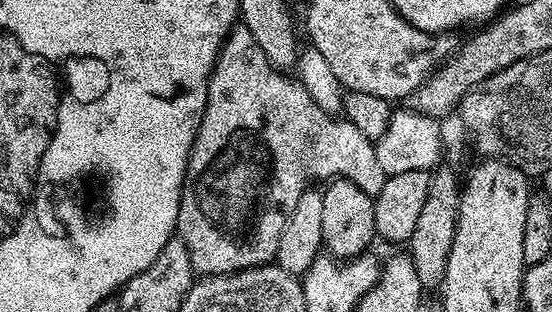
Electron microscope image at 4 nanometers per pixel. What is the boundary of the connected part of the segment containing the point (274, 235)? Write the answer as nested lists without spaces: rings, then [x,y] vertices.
[[[241,25],[235,26],[234,30],[227,35],[226,40],[222,42],[222,48],[218,54],[218,60],[214,63],[214,72],[210,74],[210,81],[208,83],[208,97],[206,98],[206,108],[202,114],[202,120],[198,126],[198,131],[194,134],[194,144],[190,150],[190,160],[186,166],[186,180],[182,183],[182,196],[180,197],[180,209],[178,210],[178,226],[176,228],[177,238],[184,241],[184,245],[188,245],[188,257],[192,257],[192,265],[194,266],[195,272],[199,276],[210,276],[210,275],[226,275],[232,274],[234,271],[246,270],[249,267],[264,266],[266,264],[273,264],[275,262],[274,254],[276,253],[276,245],[280,245],[280,233],[284,233],[284,225],[288,221],[288,217],[292,213],[292,209],[296,209],[296,203],[300,201],[302,194],[308,190],[311,186],[310,179],[322,179],[321,181],[329,181],[331,179],[336,179],[339,177],[345,177],[346,179],[352,181],[356,185],[360,185],[360,189],[364,189],[364,193],[376,196],[380,193],[380,189],[384,189],[386,180],[388,178],[388,172],[383,169],[380,165],[380,161],[376,158],[376,149],[374,148],[374,143],[368,137],[364,137],[364,133],[360,133],[360,129],[356,129],[356,125],[352,125],[344,117],[339,117],[338,115],[329,115],[320,109],[319,105],[316,105],[316,101],[309,96],[308,89],[305,88],[303,83],[299,82],[297,78],[292,77],[289,79],[289,74],[283,73],[279,68],[274,67],[270,64],[268,57],[264,55],[264,49],[256,43],[256,37],[252,37],[252,33],[246,27]]]

